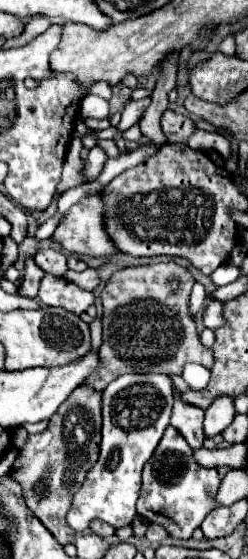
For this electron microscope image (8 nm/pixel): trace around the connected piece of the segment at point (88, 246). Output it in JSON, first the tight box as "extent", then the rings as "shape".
{"extent":[51,194,119,258],"shape":[[[89,194],[81,198],[79,204],[71,206],[69,212],[61,218],[53,238],[51,238],[61,250],[77,256],[89,256],[89,258],[109,258],[113,254],[119,254],[117,246],[113,244],[111,236],[105,230],[105,204],[101,200],[101,194]]]}

